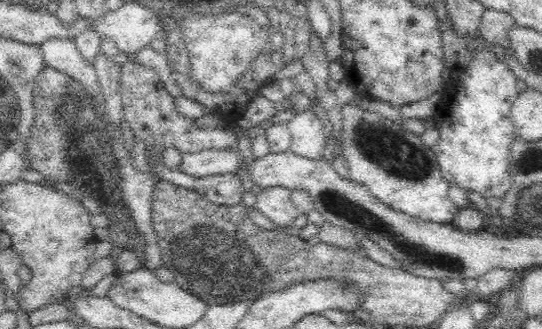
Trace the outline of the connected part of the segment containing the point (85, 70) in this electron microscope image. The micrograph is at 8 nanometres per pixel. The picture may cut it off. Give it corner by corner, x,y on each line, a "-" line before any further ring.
58,36
47,38
45,42
41,43
40,48
43,50
42,57
45,68
63,72
64,75
79,80
84,91
92,96
98,110
102,112
99,115
101,115
106,129
107,117
104,117
104,100
92,62
87,62
81,56
74,41
66,38
59,38

